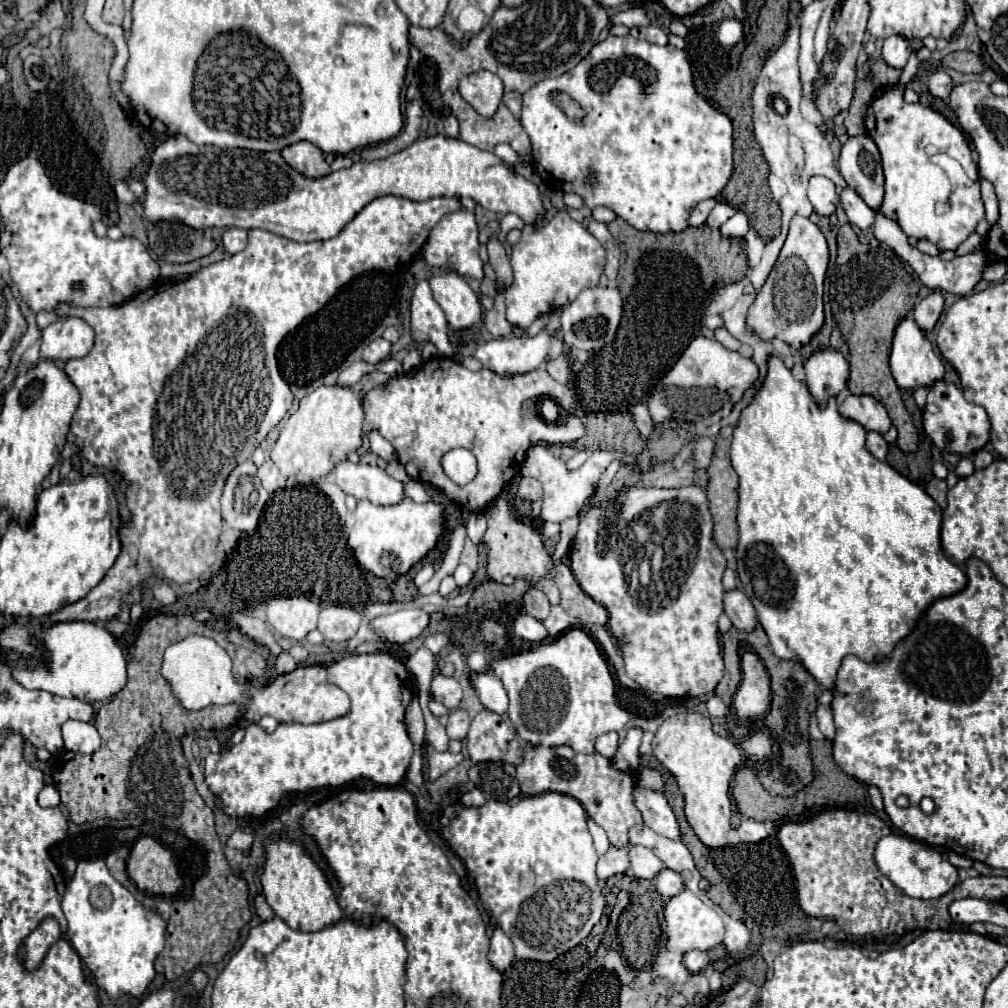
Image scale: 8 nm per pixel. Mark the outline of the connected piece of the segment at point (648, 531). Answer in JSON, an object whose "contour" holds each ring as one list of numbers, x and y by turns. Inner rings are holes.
{"contour":[[690,485,690,487,680,487,680,489,640,489,640,487,626,487,620,489,616,493,616,497,610,499,610,503,602,503,602,505,592,505,586,515,580,519,578,525,578,533,574,537,572,549,570,549,570,569,576,577,576,581,580,583,580,587,600,605,606,607,610,619,608,619,608,627,612,631,612,635,616,635,618,641,626,641,622,647,622,655,624,655,624,665,626,665,626,673,632,681,640,683,642,687,660,693,664,697,698,697,704,693,710,693,716,689,716,685,720,683,722,675,724,675,724,663,722,663,722,649,720,649,720,633,718,633,718,617,724,613,724,589,722,589,722,575,726,569,726,559,722,555,722,549,716,545,716,541,712,539,712,531,714,531,714,519,708,507,708,499,706,499,706,489],[612,507,618,507,618,515,616,521,608,533,608,537,602,543,602,529,606,523,606,515,610,513]]}

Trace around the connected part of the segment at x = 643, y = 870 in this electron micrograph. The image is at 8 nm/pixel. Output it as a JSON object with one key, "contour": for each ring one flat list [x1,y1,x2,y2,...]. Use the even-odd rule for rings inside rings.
{"contour":[[630,845,628,857,630,857,630,871,638,879,654,879,664,869,662,861,648,847]]}

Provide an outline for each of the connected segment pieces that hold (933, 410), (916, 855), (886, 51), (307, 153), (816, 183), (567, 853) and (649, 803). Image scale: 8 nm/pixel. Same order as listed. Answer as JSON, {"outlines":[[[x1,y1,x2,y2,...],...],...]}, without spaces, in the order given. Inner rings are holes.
{"outlines":[[[936,381,928,391,928,403,924,411,924,429,934,441,936,449,972,455,982,449,990,439,990,421,982,407,964,399,962,391,946,381]],[[886,835,878,841,874,853,878,869,908,897,936,899,948,893,958,883,958,869,946,861,932,845,908,839,904,835]],[[894,35,894,37,884,39,884,45,882,45,882,59,884,59,890,67,902,69,902,67,908,63,910,53,912,53,912,47,910,47,910,43,908,43,904,37]],[[310,141,294,143,286,149,282,149,284,161,310,179,320,179,330,173,330,165,324,161,324,153]],[[822,175,810,177,808,197,814,205,814,211,820,215,832,215,836,211,838,193,836,193,834,183,828,177,822,177]],[[542,793,524,797,518,803,488,801,482,807,464,807,458,817,442,829,450,849,464,861,478,889,484,909,496,925,512,939,518,959,554,961,558,955,576,947,600,921,604,899,598,889,596,861,598,853,586,825,588,817,580,801,562,793]],[[636,787,634,797,636,797,638,809,642,811,644,823,652,831,656,831,664,837,670,837,670,839,680,839,680,829,678,829,676,815,674,815,672,807,668,805,664,793]]]}

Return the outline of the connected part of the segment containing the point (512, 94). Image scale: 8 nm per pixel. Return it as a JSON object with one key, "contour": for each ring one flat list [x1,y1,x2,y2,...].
{"contour":[[476,71,466,75,458,85,458,93,482,117,492,117,502,101,507,107,517,107,517,116,522,107,522,95,518,91,506,91,502,79,490,71]]}

